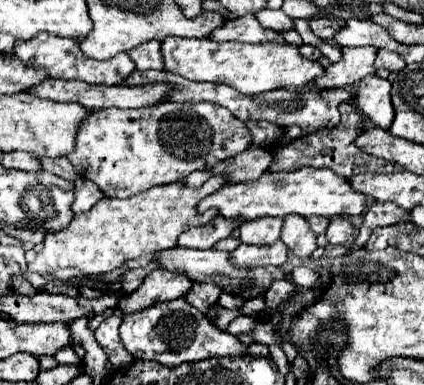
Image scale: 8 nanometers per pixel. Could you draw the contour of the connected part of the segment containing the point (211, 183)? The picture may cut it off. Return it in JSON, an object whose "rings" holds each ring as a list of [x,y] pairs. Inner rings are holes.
{"rings":[[[212,175],[202,187],[194,189],[184,183],[160,185],[156,189],[148,189],[136,197],[128,199],[110,199],[104,197],[96,203],[88,213],[74,215],[70,225],[62,231],[48,231],[44,249],[38,253],[36,261],[28,265],[28,271],[50,275],[56,269],[76,267],[86,273],[110,273],[120,267],[128,259],[136,259],[154,251],[164,251],[176,247],[180,233],[208,223],[216,211],[198,213],[198,203],[210,193],[218,191],[228,183],[224,175]]]}

